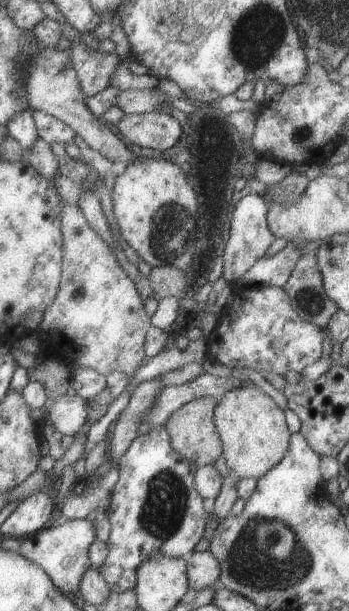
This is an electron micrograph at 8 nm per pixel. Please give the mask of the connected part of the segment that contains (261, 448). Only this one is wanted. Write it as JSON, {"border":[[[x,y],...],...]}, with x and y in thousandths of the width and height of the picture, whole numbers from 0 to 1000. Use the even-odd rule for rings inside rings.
{"border":[[[722,627],[659,637],[622,653],[610,673],[619,709],[636,725],[636,748],[653,768],[682,782],[736,786],[814,748],[831,705],[814,689],[814,671]]]}

